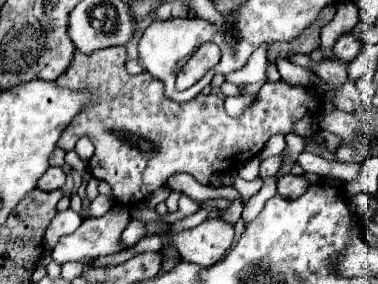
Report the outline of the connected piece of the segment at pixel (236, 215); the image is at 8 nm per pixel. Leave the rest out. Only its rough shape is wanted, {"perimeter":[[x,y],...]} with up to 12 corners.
{"perimeter":[[242,202],[218,210],[218,216],[228,224],[238,222],[242,214]]}

